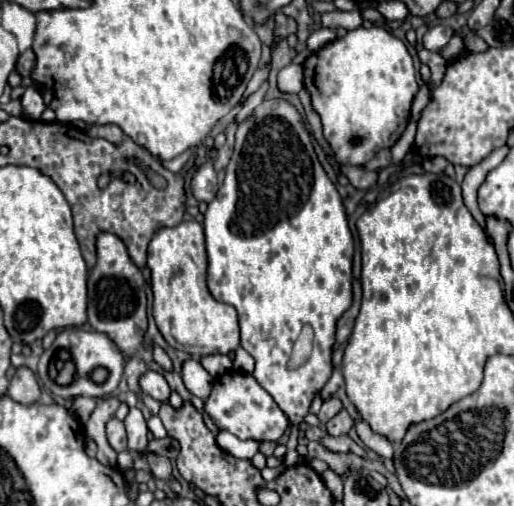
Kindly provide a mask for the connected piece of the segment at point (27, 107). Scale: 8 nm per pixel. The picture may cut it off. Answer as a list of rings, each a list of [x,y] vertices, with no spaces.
[[[28,87],[24,91],[24,95],[20,97],[20,105],[22,105],[22,113],[26,117],[30,117],[30,119],[40,119],[42,111],[46,109],[42,95],[36,89],[32,89],[32,87]]]

